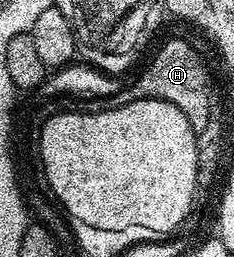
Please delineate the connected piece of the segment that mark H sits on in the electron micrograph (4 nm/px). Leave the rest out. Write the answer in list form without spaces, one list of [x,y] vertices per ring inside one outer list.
[[[166,41],[158,49],[158,54],[150,61],[150,66],[131,83],[122,87],[118,93],[108,95],[96,95],[95,97],[83,96],[58,96],[48,101],[51,110],[59,113],[99,113],[100,111],[116,111],[116,107],[124,107],[128,103],[132,103],[136,99],[160,99],[172,103],[176,107],[180,107],[180,111],[184,111],[184,115],[188,119],[188,123],[195,131],[199,131],[207,126],[208,119],[215,112],[214,97],[210,94],[210,73],[206,70],[206,61],[189,45],[186,41]]]

